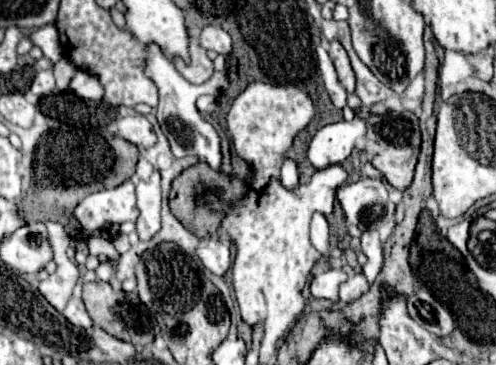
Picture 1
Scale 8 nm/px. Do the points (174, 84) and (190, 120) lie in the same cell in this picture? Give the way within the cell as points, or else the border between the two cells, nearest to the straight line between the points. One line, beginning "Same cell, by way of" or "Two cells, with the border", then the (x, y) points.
Same cell, by way of (183, 105)

